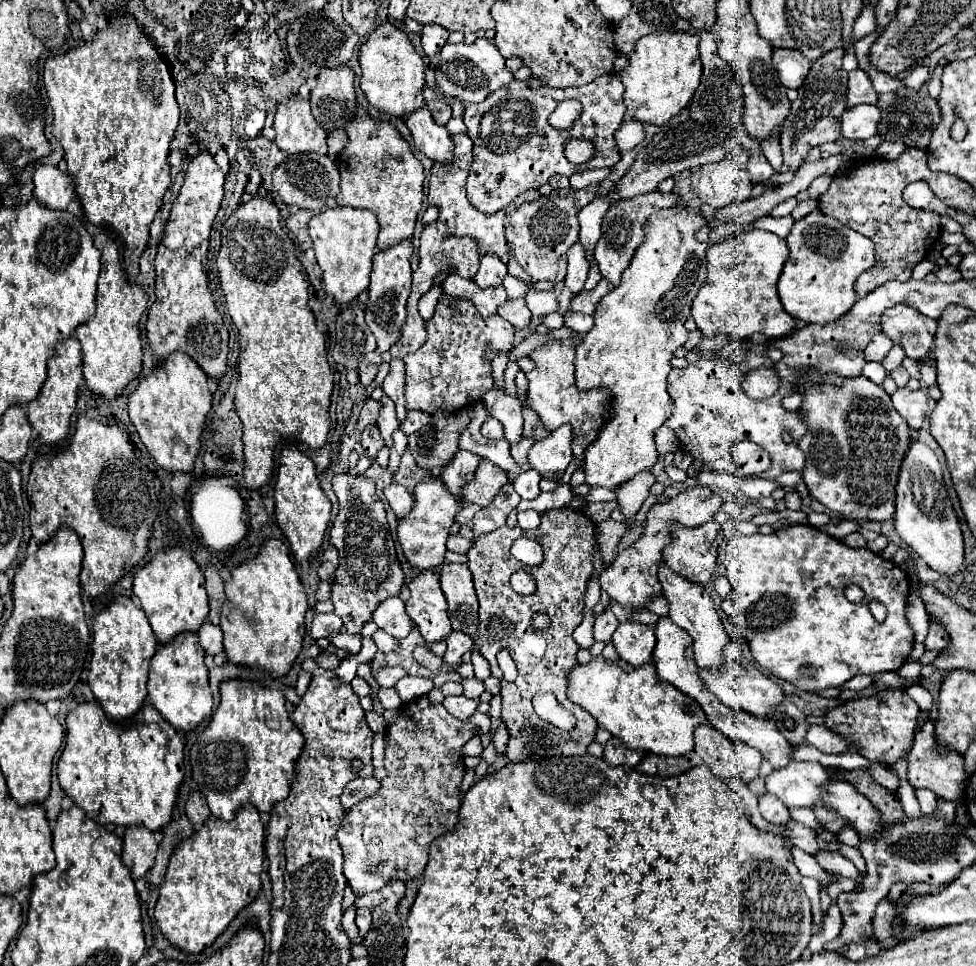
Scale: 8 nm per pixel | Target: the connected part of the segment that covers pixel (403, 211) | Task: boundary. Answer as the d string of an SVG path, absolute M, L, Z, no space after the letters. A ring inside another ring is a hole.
M365 115L355 117L345 127L347 143L337 155L337 167L341 173L341 191L337 195L339 205L369 209L379 219L379 251L413 237L415 219L423 203L423 165L415 159L409 143L401 137L397 127L389 121Z

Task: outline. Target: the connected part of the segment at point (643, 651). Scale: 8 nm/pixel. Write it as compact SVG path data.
M625 621L615 629L611 641L623 661L631 663L633 667L641 667L651 661L655 649L653 625Z

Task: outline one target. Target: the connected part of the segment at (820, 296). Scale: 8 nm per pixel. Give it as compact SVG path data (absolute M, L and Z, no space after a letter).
M811 211L807 217L795 221L787 235L789 261L779 277L779 297L791 317L805 323L831 323L845 315L857 301L853 289L857 277L875 263L873 241L837 219Z

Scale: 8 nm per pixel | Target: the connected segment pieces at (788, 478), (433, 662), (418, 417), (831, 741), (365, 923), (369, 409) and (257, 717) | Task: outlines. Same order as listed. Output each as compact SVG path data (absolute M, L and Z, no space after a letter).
M795 471L795 473L783 473L783 475L775 477L773 481L775 481L779 487L793 487L793 485L797 485L801 479L803 479L801 473Z
M419 645L415 651L413 651L413 657L417 659L417 663L421 663L423 667L431 669L431 671L439 671L443 667L443 659L437 657L429 647L423 647Z
M407 411L407 419L401 423L401 431L405 435L411 435L415 431L419 431L421 427L425 427L431 421L429 413L421 413L421 411Z
M811 725L811 727L807 729L805 739L807 739L811 745L815 745L819 751L823 751L823 753L845 753L845 751L855 753L855 751L857 751L857 747L849 745L847 739L839 737L837 733L833 733L833 731L827 729L825 725Z
M357 909L357 919L355 919L355 923L357 923L357 927L359 927L359 937L365 937L365 935L367 935L367 931L369 931L369 927L371 927L371 921L373 921L373 917L371 917L369 909Z
M367 399L363 409L361 409L361 415L359 415L359 421L357 421L357 429L365 429L369 423L377 421L379 417L379 407L381 403L379 401L373 401L373 399Z
M227 679L219 685L219 691L219 707L213 713L209 725L201 731L195 745L191 747L189 757L193 767L193 779L205 793L209 809L217 819L231 821L237 807L245 803L255 805L259 811L271 811L277 801L283 801L289 795L289 781L293 781L293 765L297 765L297 753L301 753L303 737L299 729L289 721L285 697L281 691L243 679Z

